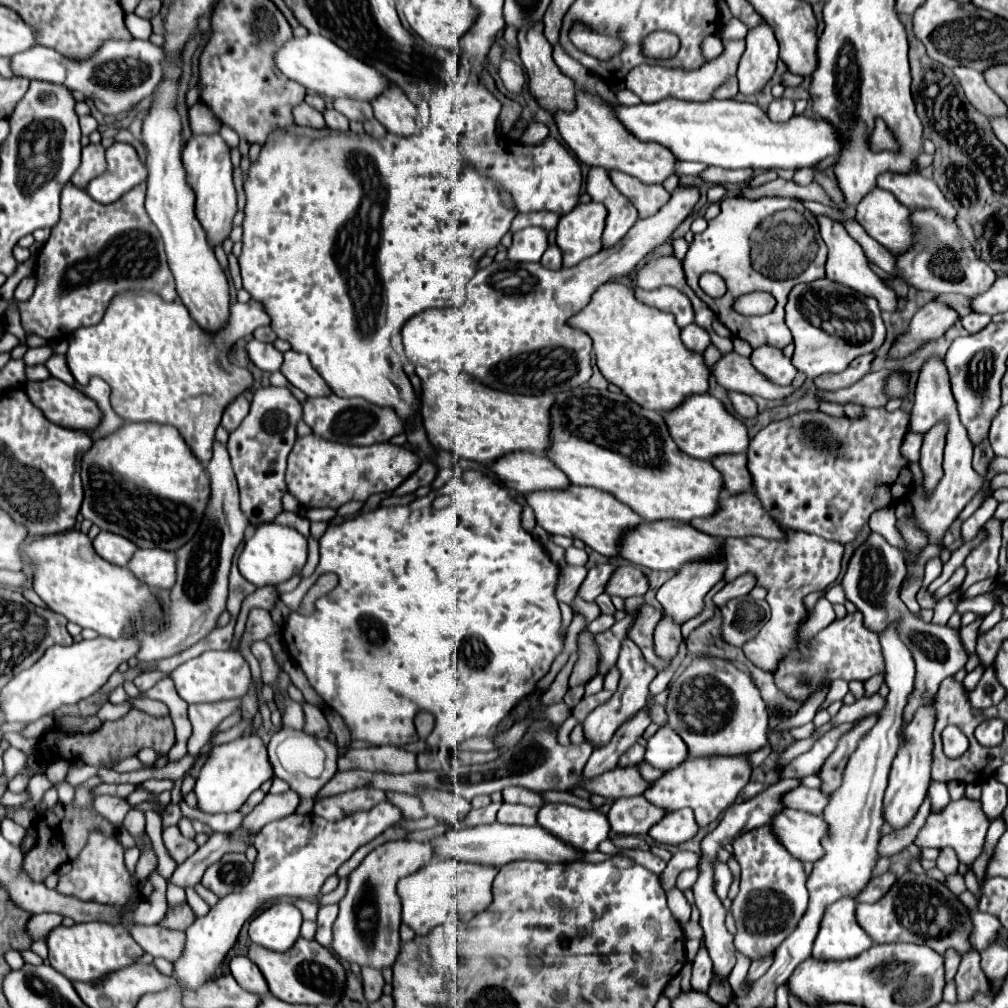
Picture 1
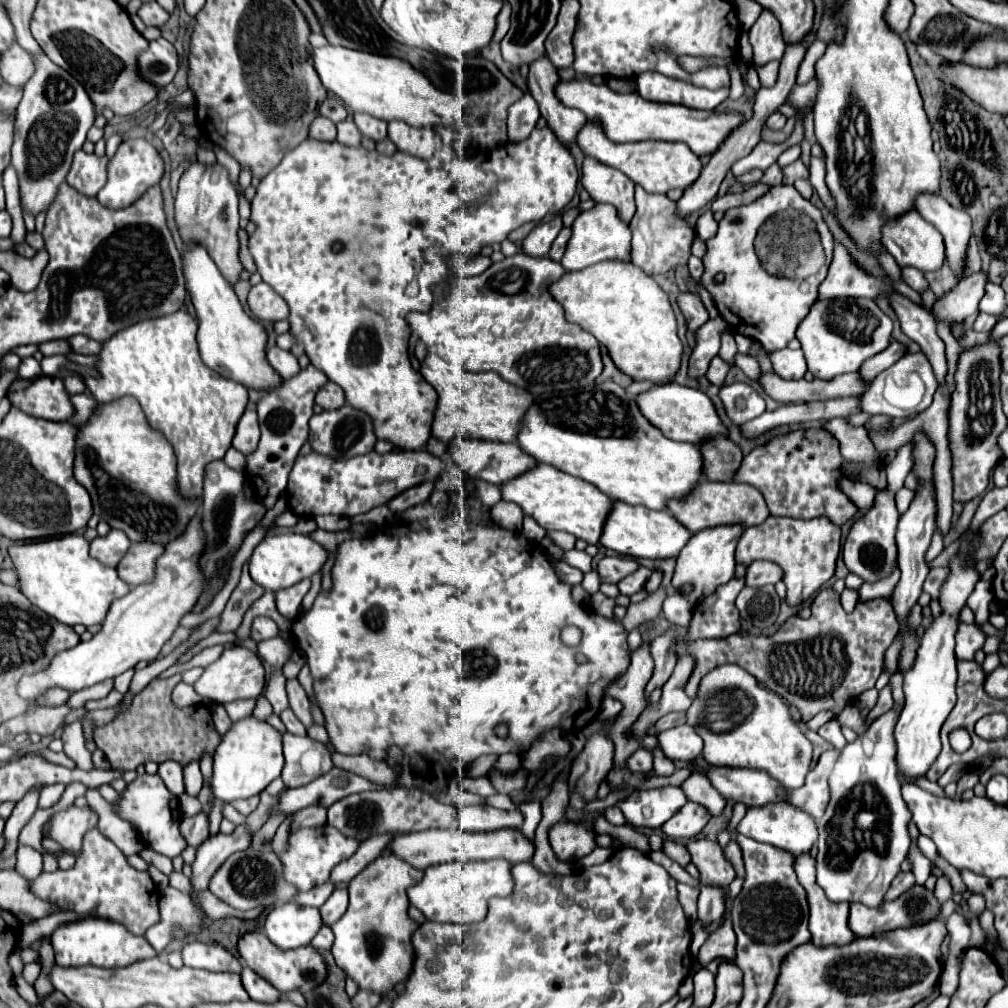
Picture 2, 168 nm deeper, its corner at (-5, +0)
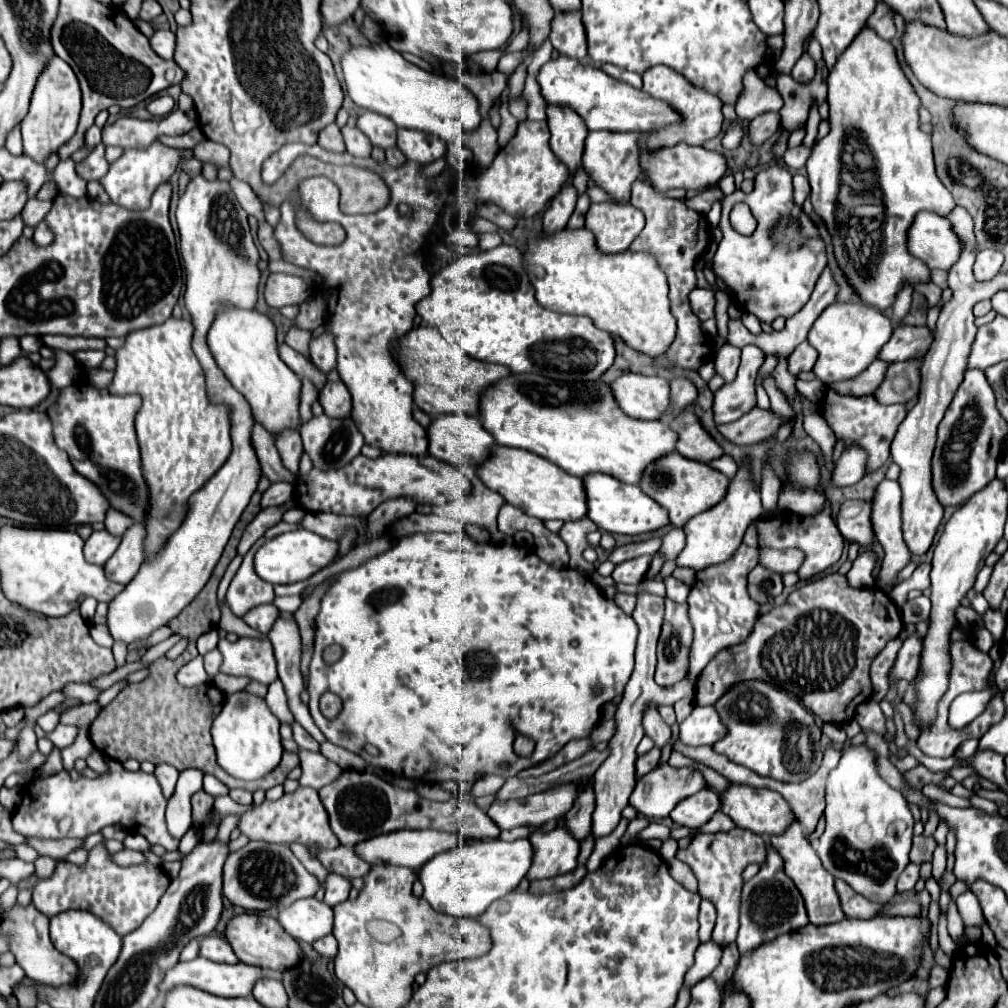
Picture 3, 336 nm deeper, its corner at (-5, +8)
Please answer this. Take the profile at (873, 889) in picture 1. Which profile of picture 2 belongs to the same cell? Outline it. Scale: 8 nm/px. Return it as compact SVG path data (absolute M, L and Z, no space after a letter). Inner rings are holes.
M901 872L895 880L893 880L893 884L891 884L891 888L889 888L889 894L887 894L887 898L885 900L895 900L895 898L899 898L901 894L905 894L909 888L913 888L915 886L915 876L913 876L913 872Z

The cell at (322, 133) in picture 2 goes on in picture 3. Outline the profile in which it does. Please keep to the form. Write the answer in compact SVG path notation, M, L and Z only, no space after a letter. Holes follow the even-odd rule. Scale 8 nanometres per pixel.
M333 122L333 124L329 124L329 126L325 126L325 128L319 132L317 142L319 142L323 148L333 150L333 152L343 152L343 150L345 150L341 130L339 130L339 126L337 126L335 122Z

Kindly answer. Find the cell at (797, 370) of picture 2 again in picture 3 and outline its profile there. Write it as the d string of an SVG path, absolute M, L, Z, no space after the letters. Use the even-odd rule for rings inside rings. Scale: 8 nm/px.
M803 342L803 344L799 344L799 346L787 356L789 372L793 372L795 376L797 376L799 372L807 372L807 370L813 368L815 360L817 360L817 352L815 352L815 348L809 346L807 342Z

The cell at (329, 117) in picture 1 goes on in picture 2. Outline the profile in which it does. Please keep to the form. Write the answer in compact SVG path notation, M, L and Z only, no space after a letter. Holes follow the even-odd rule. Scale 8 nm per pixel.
M349 112L349 118L341 124L337 124L337 142L347 146L359 146L361 144L361 132L357 132L357 126L353 124L353 114Z

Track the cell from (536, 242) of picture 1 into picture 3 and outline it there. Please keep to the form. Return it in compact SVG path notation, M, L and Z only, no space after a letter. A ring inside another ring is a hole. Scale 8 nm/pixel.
M563 186L563 190L551 200L549 208L543 214L543 232L555 234L567 226L577 202L577 192L573 186Z

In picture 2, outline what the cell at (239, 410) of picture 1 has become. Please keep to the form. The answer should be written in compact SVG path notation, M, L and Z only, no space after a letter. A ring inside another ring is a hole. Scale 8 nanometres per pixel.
M247 410L239 424L237 424L237 432L233 438L233 448L237 448L239 452L243 452L245 456L255 452L259 444L259 424L257 424L257 412Z

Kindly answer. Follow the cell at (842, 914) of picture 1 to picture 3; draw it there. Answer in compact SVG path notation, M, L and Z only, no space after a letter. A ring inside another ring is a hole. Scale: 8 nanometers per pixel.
M793 824L787 828L789 832L781 834L781 836L771 836L769 842L771 846L781 854L781 858L785 860L785 872L787 876L797 884L805 906L807 906L807 914L809 914L809 922L815 926L823 926L823 924L835 924L841 922L845 918L843 908L841 908L841 900L837 896L835 890L835 878L829 876L829 872L821 866L813 846L809 844L809 840L803 834L803 828L799 824Z

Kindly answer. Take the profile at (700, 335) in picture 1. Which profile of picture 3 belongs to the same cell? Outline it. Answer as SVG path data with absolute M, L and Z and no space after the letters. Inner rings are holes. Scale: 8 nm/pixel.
M675 378L671 380L671 404L673 408L683 408L689 406L691 402L697 400L697 388L689 378Z

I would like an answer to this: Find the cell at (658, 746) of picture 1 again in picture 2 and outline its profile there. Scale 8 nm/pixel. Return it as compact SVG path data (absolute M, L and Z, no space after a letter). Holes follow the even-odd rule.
M689 724L659 734L661 750L673 760L693 760L703 752L703 738Z

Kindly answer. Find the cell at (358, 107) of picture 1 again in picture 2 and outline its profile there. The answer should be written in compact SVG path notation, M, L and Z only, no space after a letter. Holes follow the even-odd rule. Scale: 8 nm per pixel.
M355 114L355 124L359 128L359 132L367 138L371 138L373 142L381 142L387 138L387 122L373 118L369 114Z

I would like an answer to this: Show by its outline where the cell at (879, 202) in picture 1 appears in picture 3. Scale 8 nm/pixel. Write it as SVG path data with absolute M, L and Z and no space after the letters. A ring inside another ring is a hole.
M919 212L907 232L907 250L931 270L949 270L961 254L961 244L943 216Z

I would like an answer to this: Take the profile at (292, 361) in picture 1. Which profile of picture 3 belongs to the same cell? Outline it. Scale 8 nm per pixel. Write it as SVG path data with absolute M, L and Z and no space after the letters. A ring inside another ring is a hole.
M327 380L319 392L319 402L331 418L345 418L351 414L351 394L343 382Z

